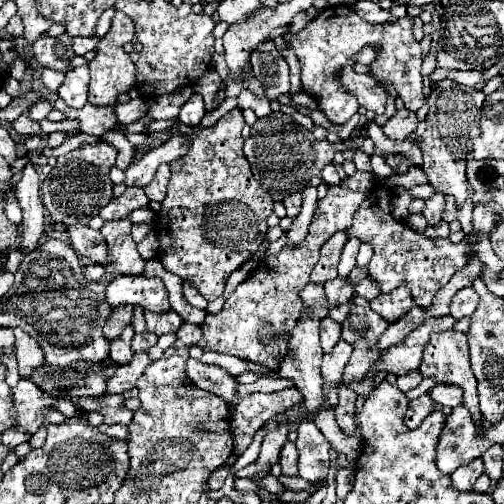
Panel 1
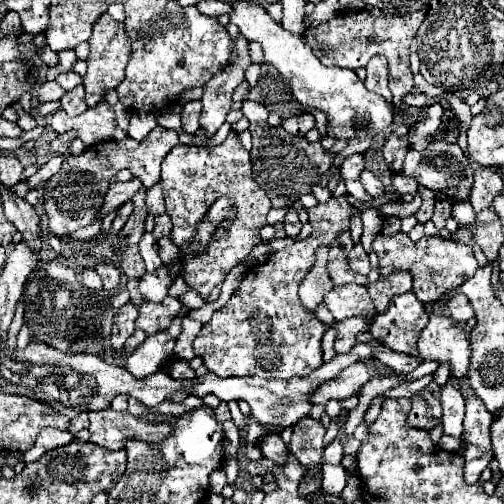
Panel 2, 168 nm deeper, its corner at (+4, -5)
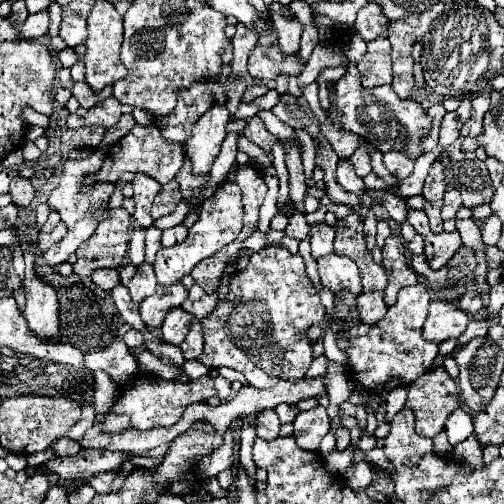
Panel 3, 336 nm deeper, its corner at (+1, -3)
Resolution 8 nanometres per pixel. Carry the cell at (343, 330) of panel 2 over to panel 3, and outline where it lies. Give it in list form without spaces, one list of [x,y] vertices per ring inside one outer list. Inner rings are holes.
[[[362,292],[356,298],[356,306],[358,306],[358,322],[356,326],[352,326],[352,330],[348,330],[348,334],[366,334],[372,326],[376,326],[376,322],[380,322],[386,314],[386,306],[382,302],[382,294],[380,292]]]

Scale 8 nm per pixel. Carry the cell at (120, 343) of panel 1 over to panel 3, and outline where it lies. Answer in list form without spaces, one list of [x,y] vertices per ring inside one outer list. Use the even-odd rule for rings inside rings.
[[[148,264],[140,266],[136,276],[132,278],[132,282],[128,284],[132,302],[136,302],[136,306],[140,306],[140,302],[144,302],[144,298],[150,296],[156,290],[156,286],[158,284],[156,284],[156,276],[154,276],[152,266],[148,266]]]

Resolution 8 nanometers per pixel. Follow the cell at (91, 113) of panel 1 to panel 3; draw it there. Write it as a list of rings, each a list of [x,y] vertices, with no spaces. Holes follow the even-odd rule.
[[[114,96],[98,102],[96,106],[92,106],[86,116],[76,116],[76,114],[70,114],[68,120],[66,120],[66,126],[68,128],[82,128],[82,126],[104,126],[106,130],[112,128],[120,116],[122,116],[122,110],[120,110],[120,102],[116,102]]]

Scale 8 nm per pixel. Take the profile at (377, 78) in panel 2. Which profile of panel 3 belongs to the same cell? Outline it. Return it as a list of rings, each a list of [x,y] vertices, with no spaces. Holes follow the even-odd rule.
[[[376,38],[368,44],[366,56],[358,62],[362,84],[366,88],[392,84],[392,62],[390,62],[390,42],[386,38]]]

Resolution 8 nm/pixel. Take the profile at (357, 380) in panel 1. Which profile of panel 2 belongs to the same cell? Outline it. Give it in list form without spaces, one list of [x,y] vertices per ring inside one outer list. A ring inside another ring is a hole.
[[[361,284],[335,286],[325,294],[325,304],[337,322],[349,316],[369,316],[369,320],[375,316],[373,302],[369,300],[369,292]]]

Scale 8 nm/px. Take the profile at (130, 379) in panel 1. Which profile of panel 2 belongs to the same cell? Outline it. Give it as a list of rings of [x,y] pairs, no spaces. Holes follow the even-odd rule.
[[[167,330],[147,336],[145,342],[133,354],[129,354],[127,370],[139,380],[159,372],[173,360],[173,346],[175,338]]]

